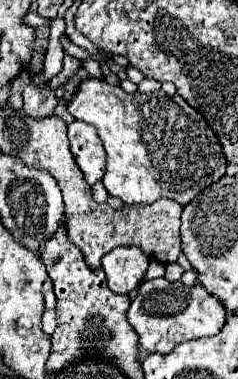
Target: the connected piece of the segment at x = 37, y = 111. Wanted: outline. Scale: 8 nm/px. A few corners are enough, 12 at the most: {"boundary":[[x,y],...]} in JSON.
{"boundary":[[28,84],[22,92],[28,116],[52,116],[54,90]]}

